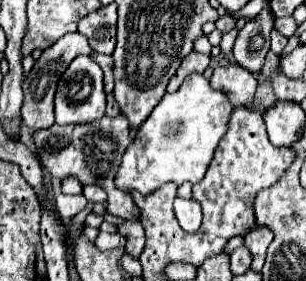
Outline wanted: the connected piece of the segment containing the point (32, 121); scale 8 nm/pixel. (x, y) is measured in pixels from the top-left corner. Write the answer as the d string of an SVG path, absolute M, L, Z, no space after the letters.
M80 32L62 36L56 44L52 44L50 48L46 48L42 52L42 56L38 58L38 62L34 64L34 68L24 78L24 84L22 84L24 102L22 102L22 110L20 112L22 112L24 126L28 126L32 132L36 132L36 130L42 130L42 128L48 128L48 126L54 124L54 92L56 92L58 78L68 68L72 58L76 58L80 54L90 54L90 52L92 52L92 48L90 48L88 40Z

